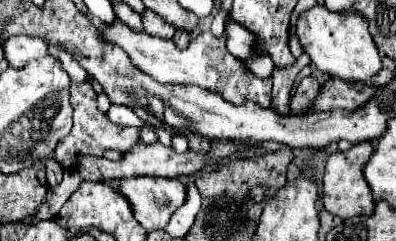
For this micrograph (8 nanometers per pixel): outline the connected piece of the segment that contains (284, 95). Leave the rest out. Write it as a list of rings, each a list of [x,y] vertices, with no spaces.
[[[305,56],[297,58],[293,66],[289,68],[275,68],[273,72],[273,102],[271,102],[271,108],[275,112],[279,112],[281,116],[287,116],[289,114],[289,100],[291,100],[291,88],[293,88],[293,82],[297,78],[297,74],[309,64],[311,60]]]

